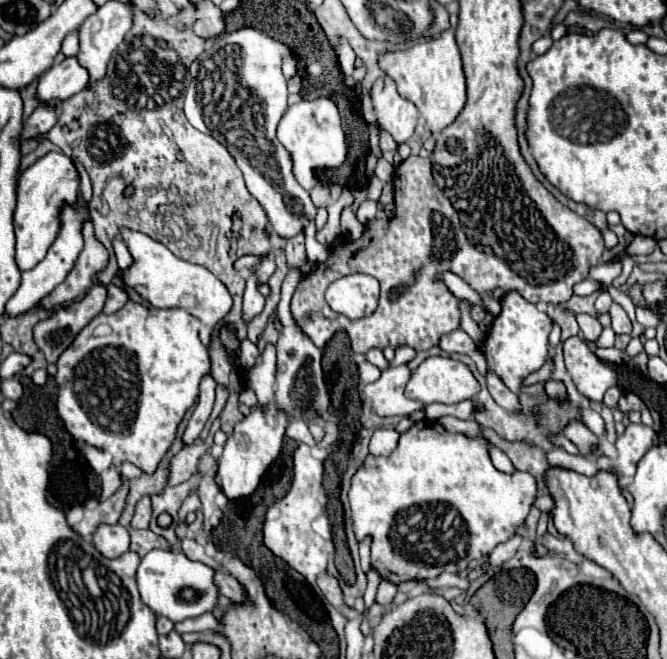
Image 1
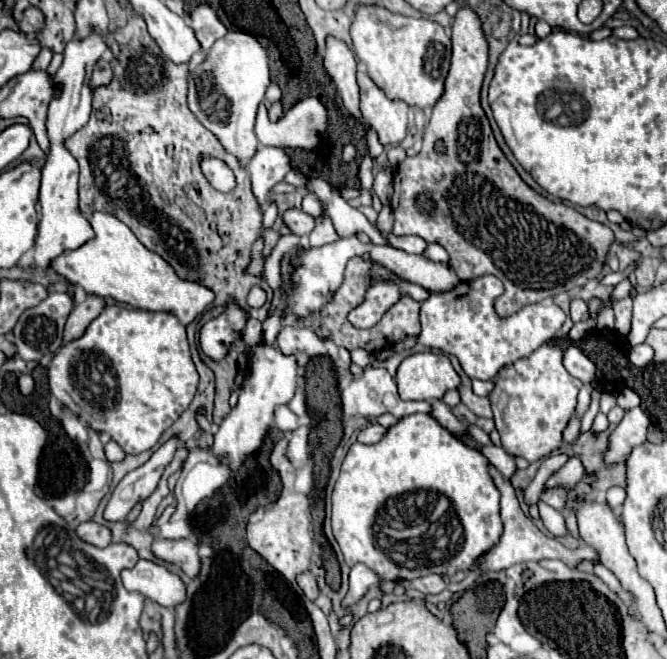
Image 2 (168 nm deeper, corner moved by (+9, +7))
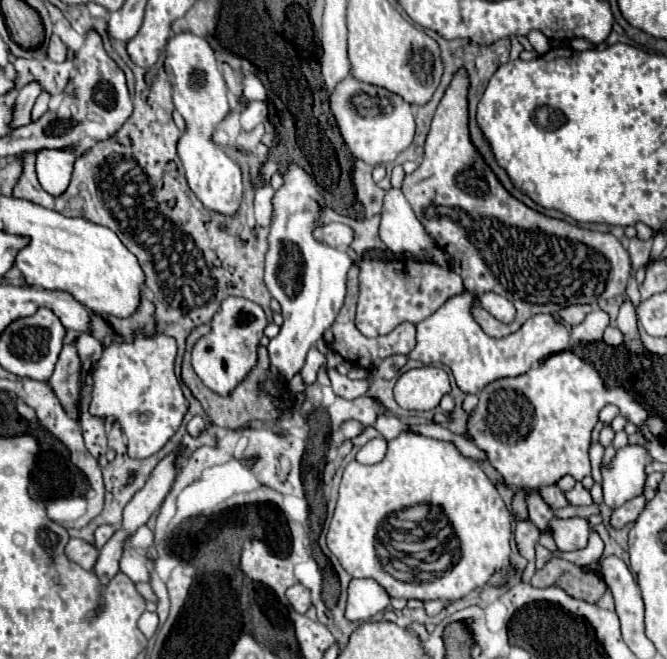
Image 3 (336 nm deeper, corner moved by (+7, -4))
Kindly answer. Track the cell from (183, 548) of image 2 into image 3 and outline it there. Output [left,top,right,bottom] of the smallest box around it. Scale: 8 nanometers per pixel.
[120,548,150,582]

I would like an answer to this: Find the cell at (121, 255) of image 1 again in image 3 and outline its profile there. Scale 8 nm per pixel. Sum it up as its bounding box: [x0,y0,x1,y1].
[36,150,76,196]

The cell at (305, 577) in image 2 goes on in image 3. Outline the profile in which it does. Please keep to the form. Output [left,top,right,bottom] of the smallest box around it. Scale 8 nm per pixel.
[286,584,310,614]

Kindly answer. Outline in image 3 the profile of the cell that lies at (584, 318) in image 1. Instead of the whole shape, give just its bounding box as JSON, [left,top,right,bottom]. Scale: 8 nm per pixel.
[558,306,592,326]

